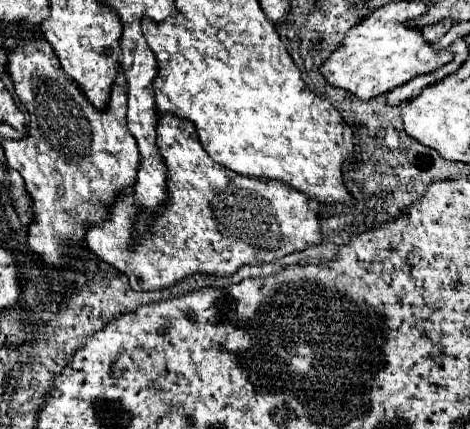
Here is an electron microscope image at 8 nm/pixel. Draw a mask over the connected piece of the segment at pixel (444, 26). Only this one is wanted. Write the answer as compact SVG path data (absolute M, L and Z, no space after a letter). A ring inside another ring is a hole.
M444 21L444 23L438 23L438 25L426 25L426 27L422 27L422 29L420 29L420 33L422 33L422 37L424 37L424 41L428 41L428 43L432 43L432 41L436 41L436 39L440 39L442 35L446 35L450 27L452 27L452 23L448 23L448 21Z

